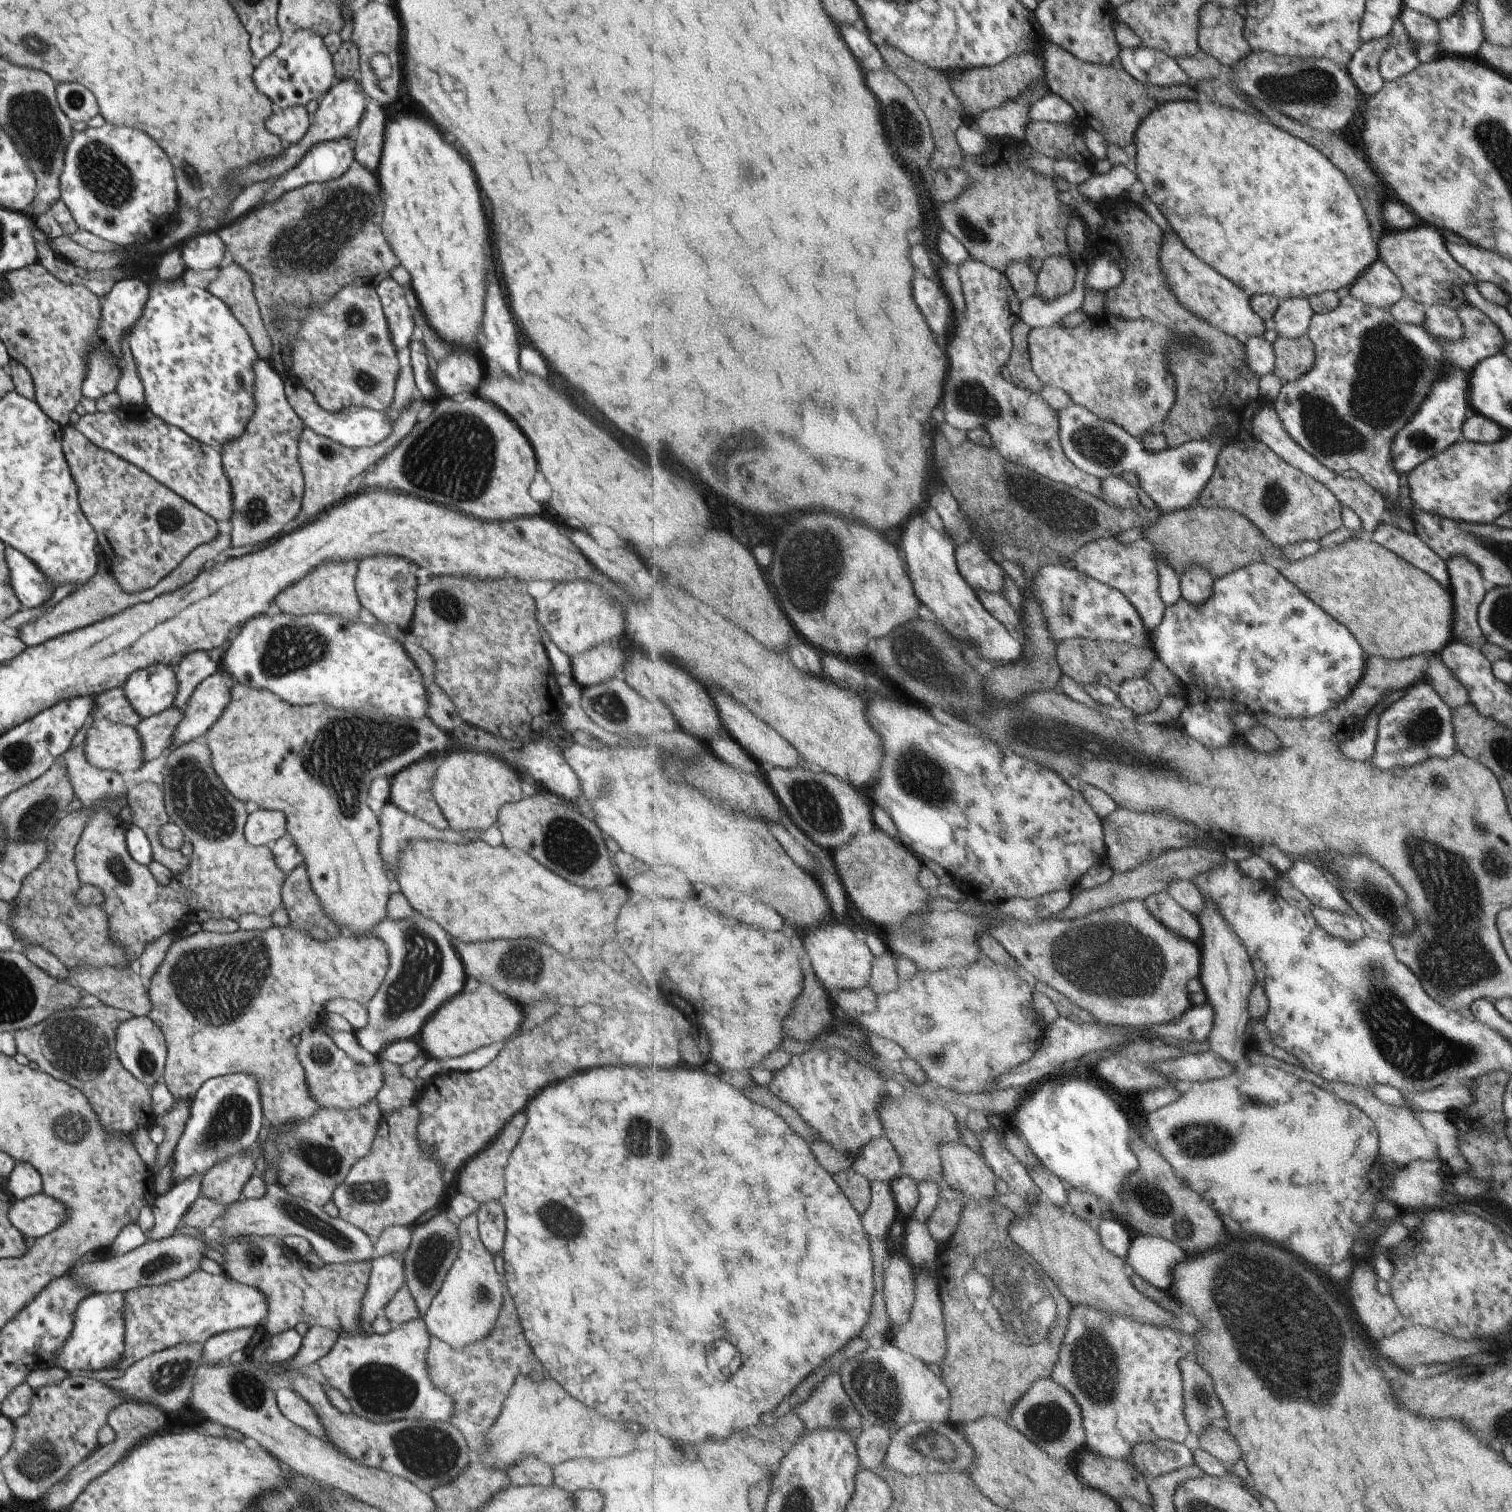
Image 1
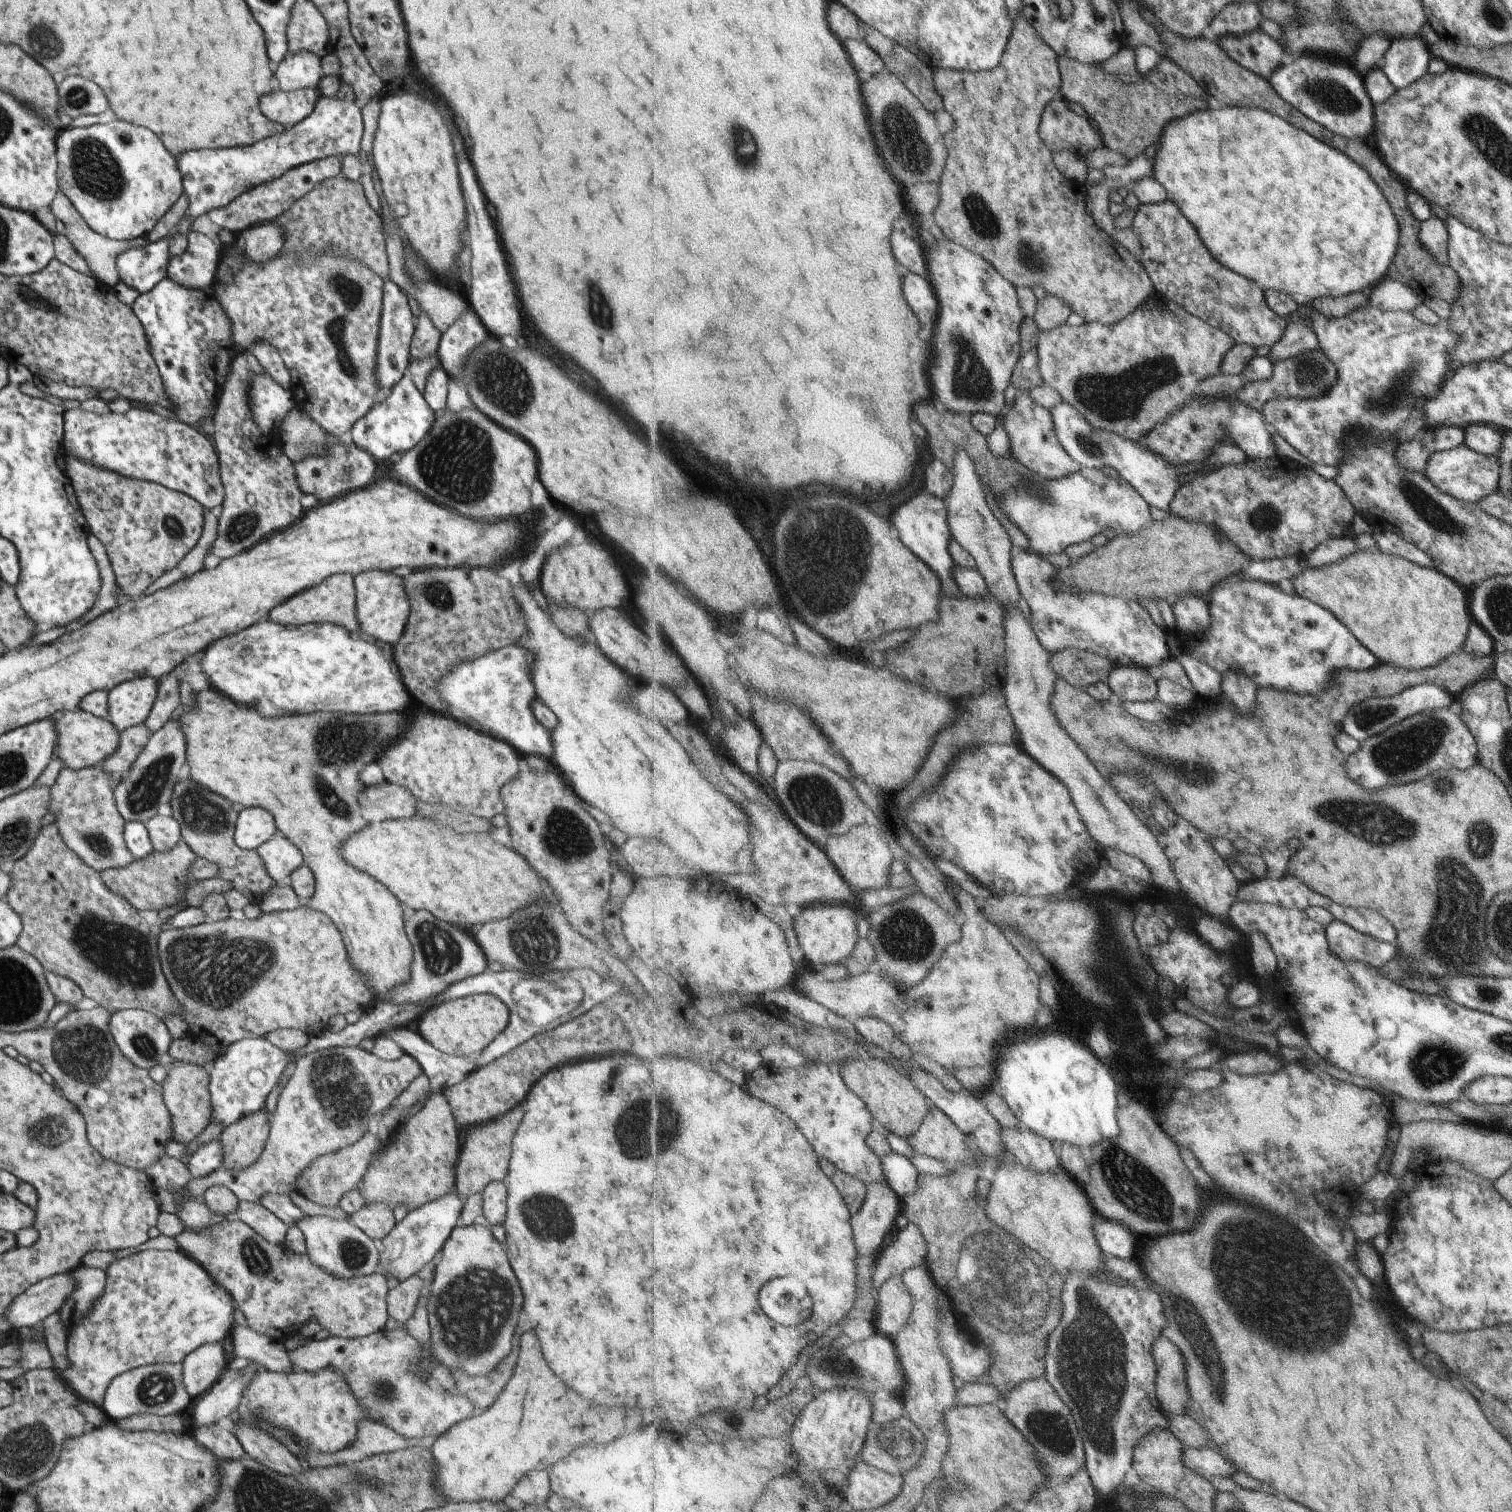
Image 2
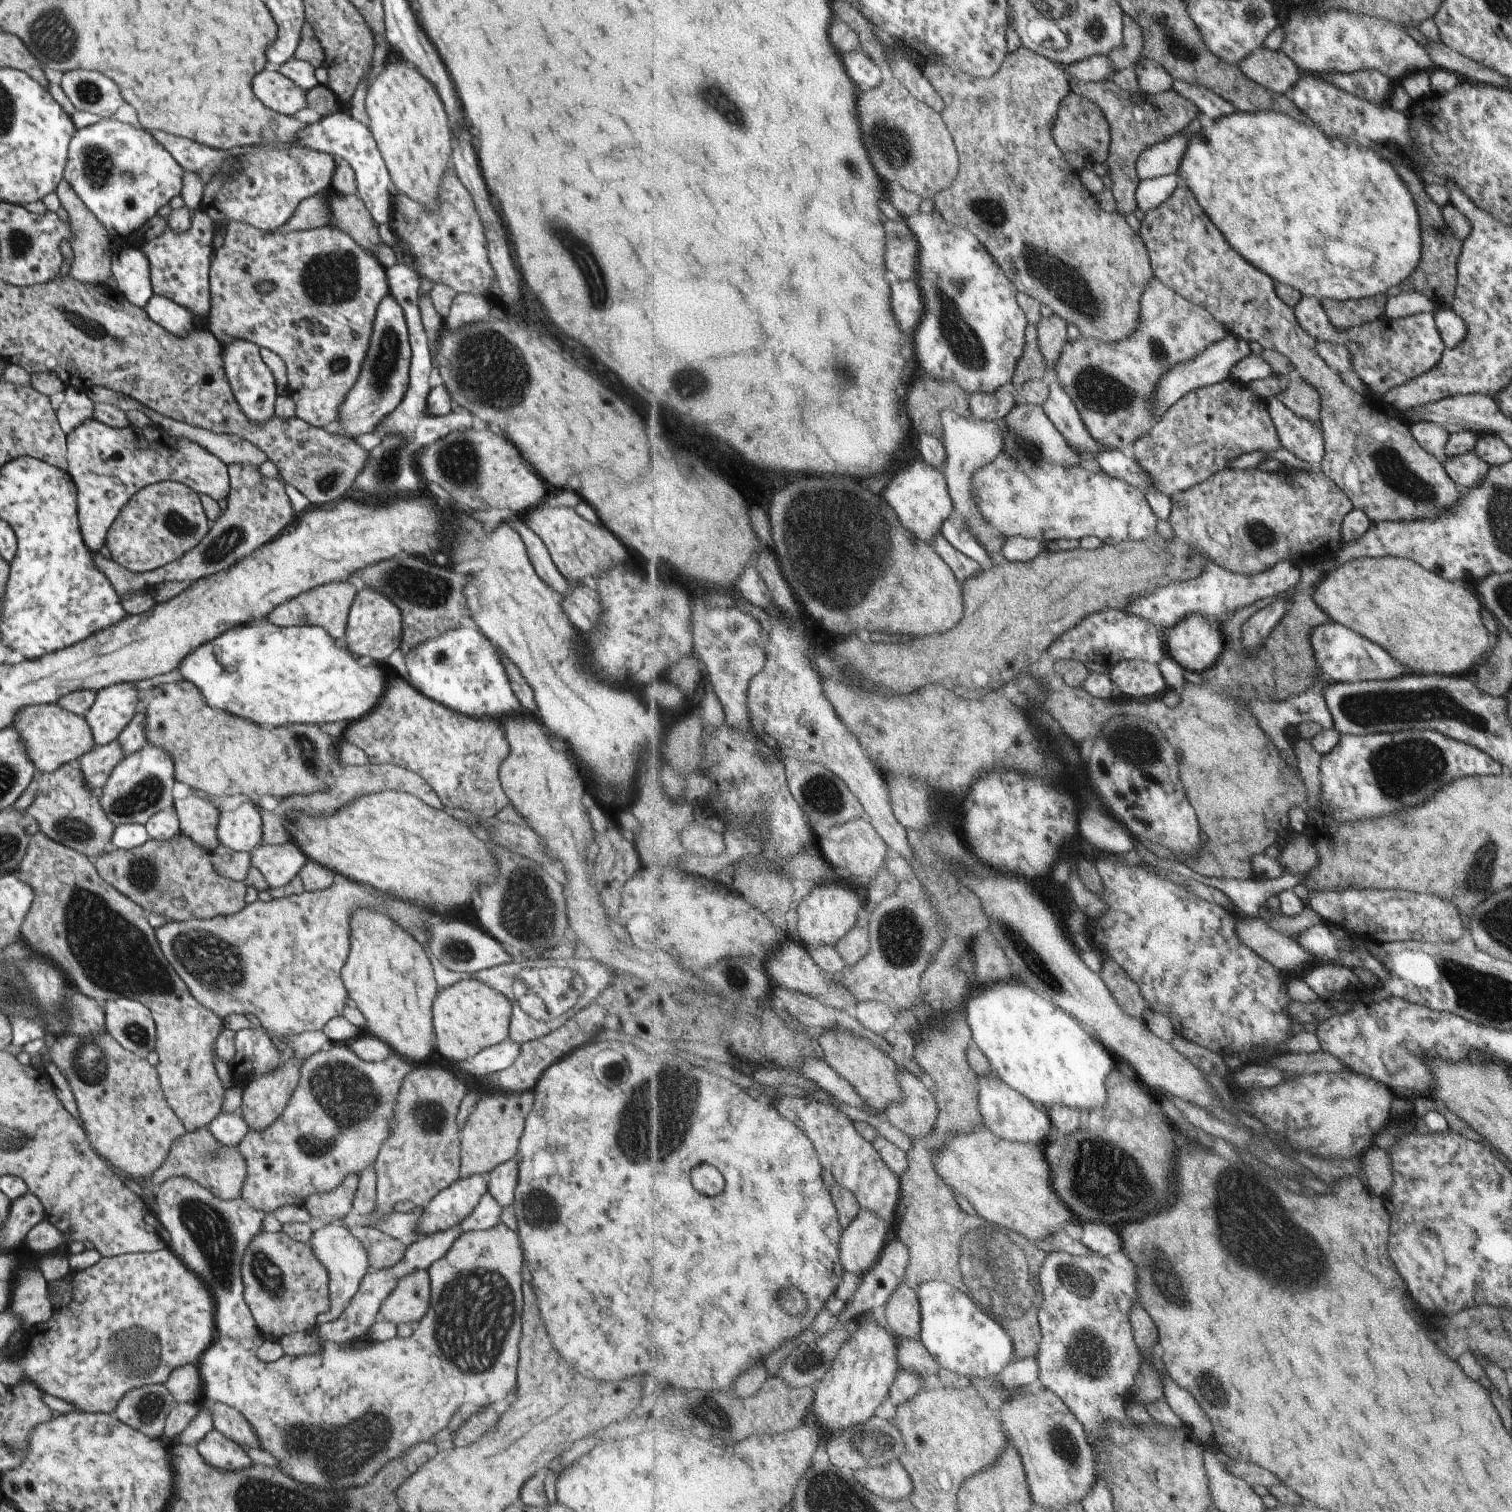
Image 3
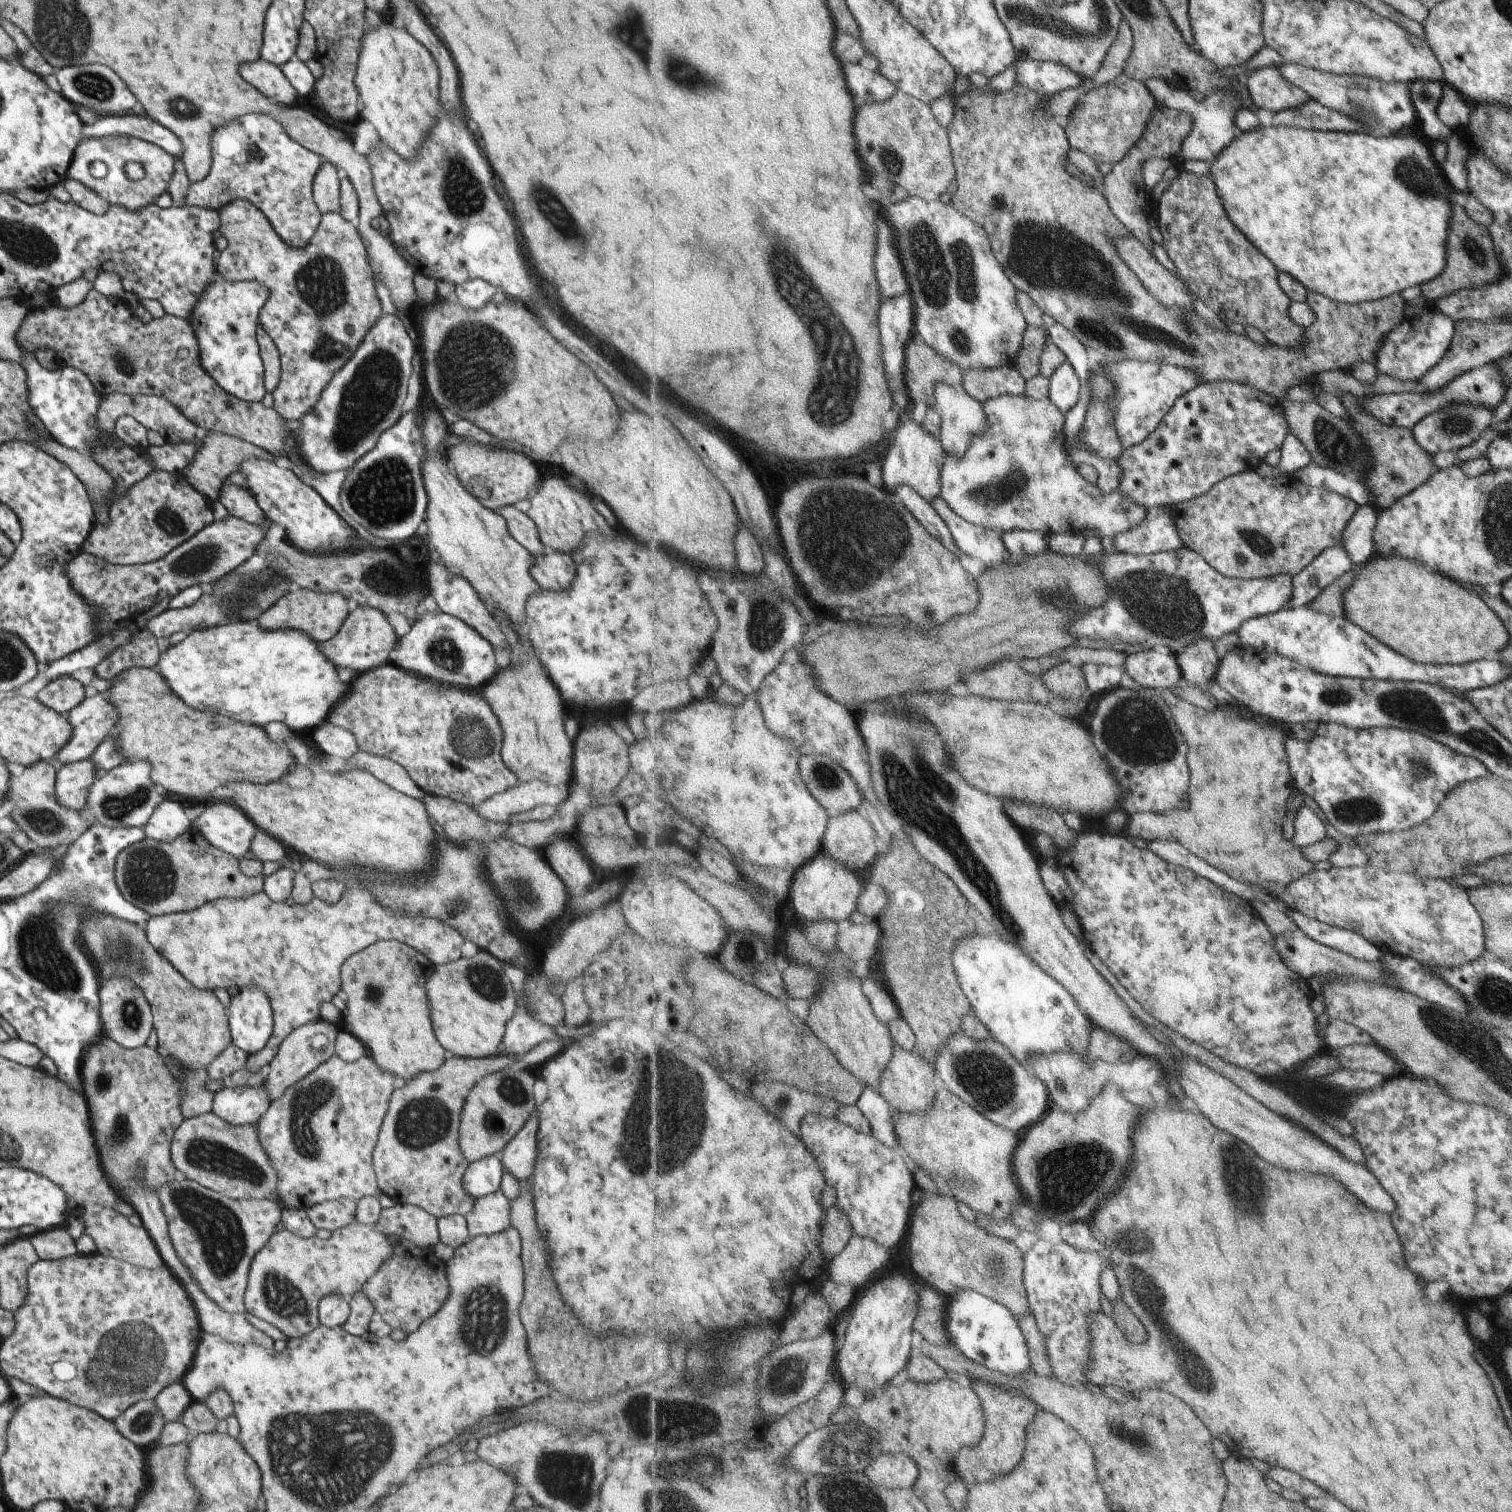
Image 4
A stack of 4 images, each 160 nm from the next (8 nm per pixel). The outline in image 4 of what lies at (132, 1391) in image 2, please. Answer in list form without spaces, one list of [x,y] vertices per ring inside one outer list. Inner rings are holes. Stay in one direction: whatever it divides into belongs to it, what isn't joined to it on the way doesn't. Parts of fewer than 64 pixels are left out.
[[[153,1399],[134,1402],[120,1412],[112,1423],[125,1438],[138,1447],[155,1442],[165,1424]]]

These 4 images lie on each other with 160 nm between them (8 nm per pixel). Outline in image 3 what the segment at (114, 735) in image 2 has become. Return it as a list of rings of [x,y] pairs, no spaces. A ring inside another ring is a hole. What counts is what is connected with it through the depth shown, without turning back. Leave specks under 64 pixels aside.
[[[55,703],[25,706],[17,710],[13,724],[9,726],[19,734],[19,740],[25,748],[29,762],[35,766],[36,773],[49,773],[59,766],[77,760],[94,748],[87,722],[81,716],[75,716]]]

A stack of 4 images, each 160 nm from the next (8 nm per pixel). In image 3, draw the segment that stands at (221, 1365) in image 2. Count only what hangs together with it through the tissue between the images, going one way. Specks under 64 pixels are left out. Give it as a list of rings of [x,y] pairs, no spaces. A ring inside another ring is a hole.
[[[197,1362],[179,1366],[169,1374],[164,1386],[171,1394],[174,1403],[200,1402],[201,1378],[196,1364]]]

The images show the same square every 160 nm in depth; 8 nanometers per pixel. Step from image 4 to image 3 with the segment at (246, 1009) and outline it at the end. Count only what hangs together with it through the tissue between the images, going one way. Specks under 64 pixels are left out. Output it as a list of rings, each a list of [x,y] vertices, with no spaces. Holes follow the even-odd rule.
[[[244,1028],[234,1032],[234,1048],[233,1062],[229,1062],[229,1076],[234,1087],[240,1087],[243,1080],[257,1078],[259,1074],[271,1072],[273,1068],[277,1068],[279,1064],[285,1062],[288,1053],[284,1051],[281,1054],[271,1040],[262,1030]]]

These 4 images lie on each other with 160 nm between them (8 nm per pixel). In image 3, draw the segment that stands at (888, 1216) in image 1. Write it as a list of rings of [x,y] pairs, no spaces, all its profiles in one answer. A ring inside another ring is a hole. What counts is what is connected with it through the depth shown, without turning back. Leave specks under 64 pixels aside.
[[[862,1210],[841,1240],[840,1258],[846,1272],[864,1276],[871,1271],[887,1246],[889,1229],[875,1212]]]

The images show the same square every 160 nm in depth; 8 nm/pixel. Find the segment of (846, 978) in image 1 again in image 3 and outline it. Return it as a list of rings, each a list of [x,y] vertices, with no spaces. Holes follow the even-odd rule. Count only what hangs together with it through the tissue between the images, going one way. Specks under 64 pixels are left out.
[[[827,881],[815,887],[799,904],[797,904],[797,936],[807,948],[813,944],[839,945],[849,934],[853,926],[858,924],[859,910],[863,902],[857,896],[855,888],[838,881]]]

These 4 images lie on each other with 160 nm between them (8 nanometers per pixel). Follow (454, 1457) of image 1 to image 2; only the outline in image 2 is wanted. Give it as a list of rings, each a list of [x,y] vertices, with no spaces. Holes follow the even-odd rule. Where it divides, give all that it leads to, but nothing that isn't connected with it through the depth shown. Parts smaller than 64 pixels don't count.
[[[234,1323],[229,1330],[232,1352],[234,1358],[247,1358],[258,1367],[270,1372],[287,1372],[292,1365],[285,1354],[284,1346],[263,1336],[255,1330],[251,1330],[247,1324]]]

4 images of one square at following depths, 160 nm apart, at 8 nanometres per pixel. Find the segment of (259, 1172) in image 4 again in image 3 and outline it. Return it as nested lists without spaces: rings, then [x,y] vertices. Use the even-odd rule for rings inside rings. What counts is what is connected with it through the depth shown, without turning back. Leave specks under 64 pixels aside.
[[[207,1126],[197,1128],[193,1132],[185,1132],[179,1138],[173,1140],[163,1164],[151,1174],[151,1178],[147,1178],[149,1188],[156,1188],[161,1182],[173,1176],[185,1176],[211,1192],[215,1198],[219,1200],[232,1200],[240,1197],[241,1186],[245,1182],[247,1170],[245,1170],[245,1162],[239,1154],[238,1146],[221,1146],[213,1134],[209,1134]]]

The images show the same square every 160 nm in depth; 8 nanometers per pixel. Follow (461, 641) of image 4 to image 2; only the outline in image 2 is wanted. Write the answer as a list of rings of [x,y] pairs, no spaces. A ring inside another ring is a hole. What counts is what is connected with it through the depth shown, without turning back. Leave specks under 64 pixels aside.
[[[513,645],[503,646],[471,660],[457,660],[450,664],[449,671],[445,670],[445,674],[435,680],[437,696],[441,702],[445,702],[445,706],[449,706],[449,716],[453,719],[467,714],[471,720],[493,732],[493,736],[507,742],[515,750],[551,758],[549,732],[533,718],[529,706],[533,698],[533,660],[533,652]]]

